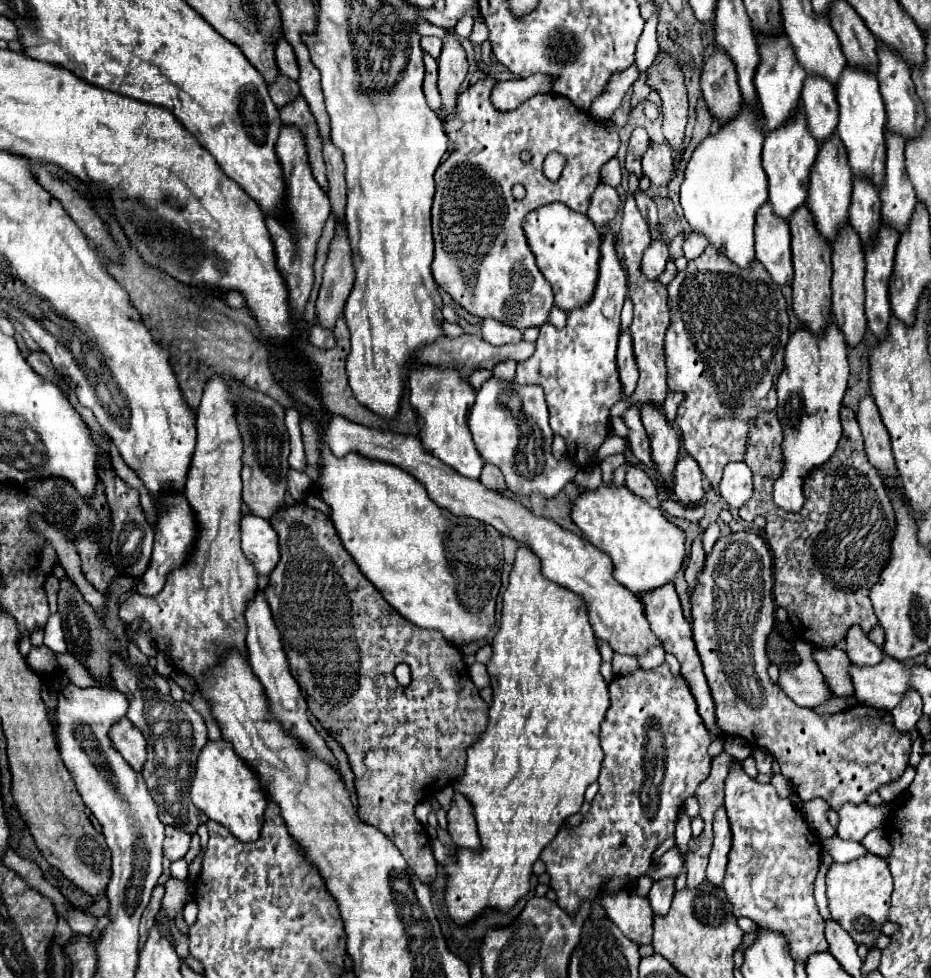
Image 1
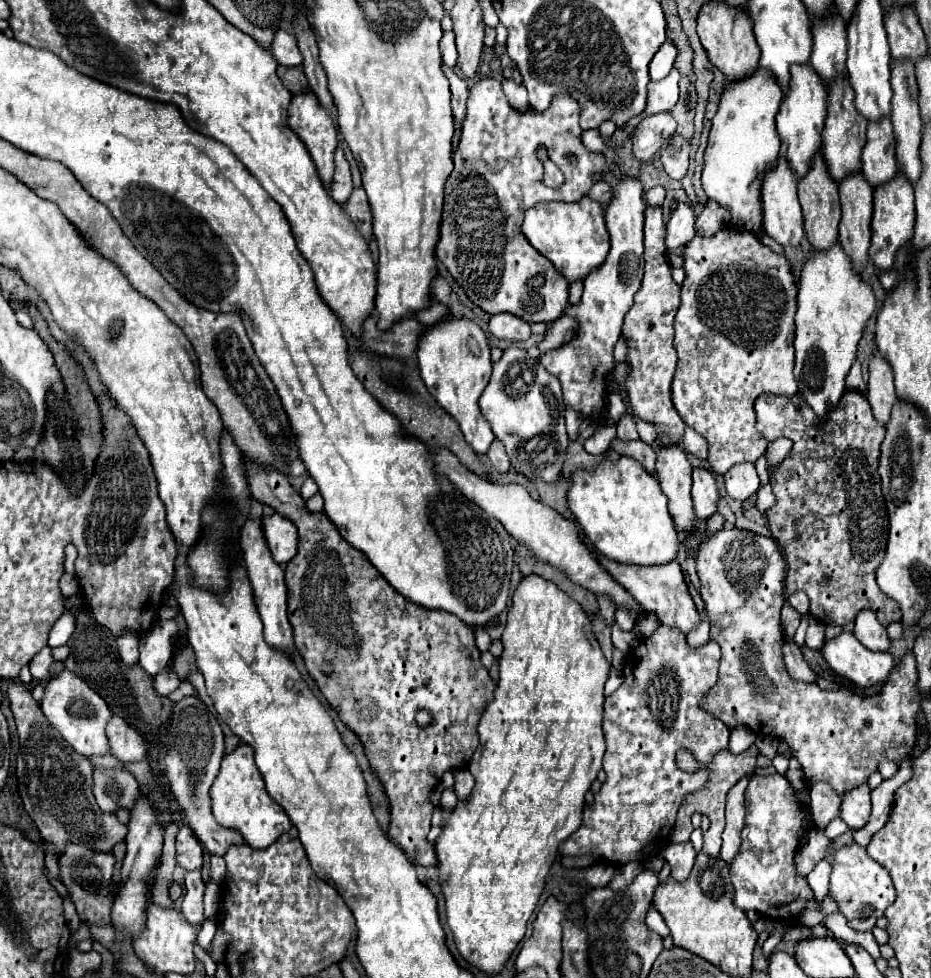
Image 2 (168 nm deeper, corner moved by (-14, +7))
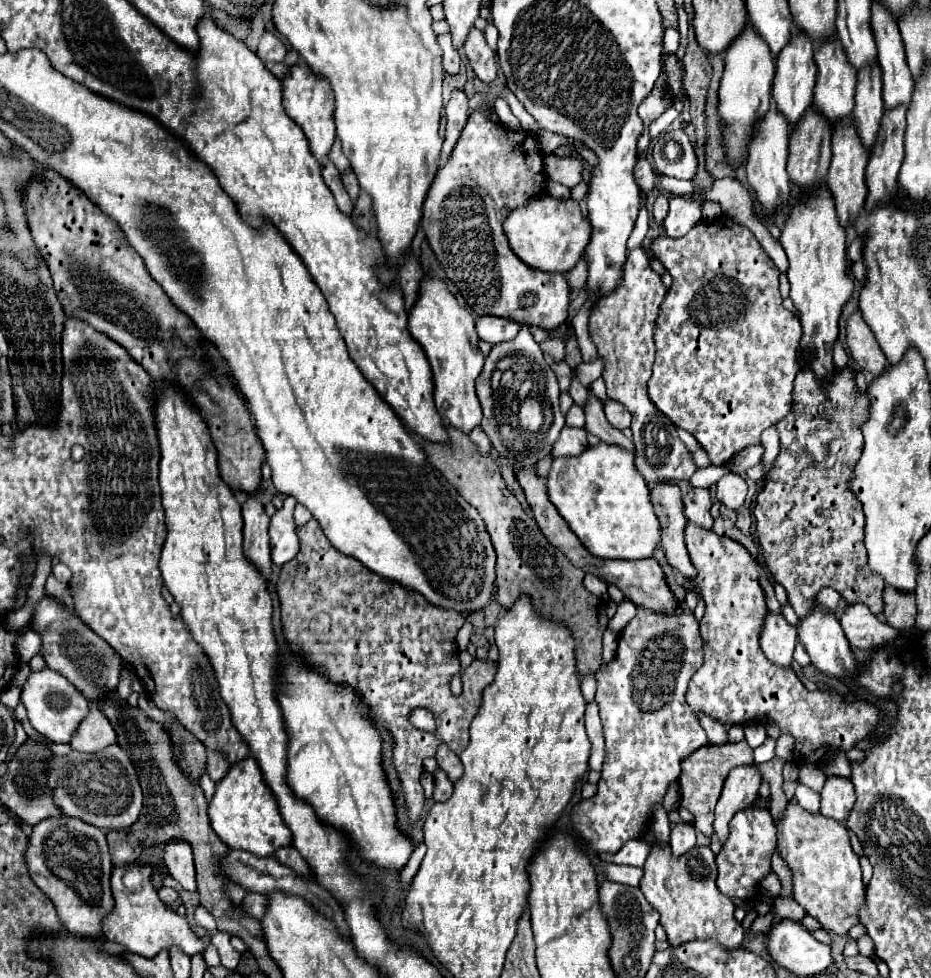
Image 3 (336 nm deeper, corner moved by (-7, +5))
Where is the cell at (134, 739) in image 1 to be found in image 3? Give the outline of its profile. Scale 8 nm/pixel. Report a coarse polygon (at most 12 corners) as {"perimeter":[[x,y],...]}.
{"perimeter":[[91,708],[75,728],[69,746],[97,752],[117,734],[101,710]]}

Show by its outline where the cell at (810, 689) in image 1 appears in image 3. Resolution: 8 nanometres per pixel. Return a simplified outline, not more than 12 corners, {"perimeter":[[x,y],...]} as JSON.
{"perimeter":[[765,614],[759,644],[777,666],[791,666],[797,630]]}

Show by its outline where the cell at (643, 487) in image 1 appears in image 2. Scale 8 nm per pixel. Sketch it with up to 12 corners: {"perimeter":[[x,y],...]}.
{"perimeter":[[642,440],[612,442],[620,456],[634,458],[656,476],[656,452]]}

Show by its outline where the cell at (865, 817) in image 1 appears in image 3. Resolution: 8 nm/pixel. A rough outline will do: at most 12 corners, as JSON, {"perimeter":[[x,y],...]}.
{"perimeter":[[827,776],[821,814],[845,822],[855,804],[849,778]]}

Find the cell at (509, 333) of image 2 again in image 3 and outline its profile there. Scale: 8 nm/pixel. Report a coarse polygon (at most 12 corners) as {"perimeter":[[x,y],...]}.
{"perimeter":[[481,316],[477,334],[489,344],[515,338],[521,326],[499,316]]}

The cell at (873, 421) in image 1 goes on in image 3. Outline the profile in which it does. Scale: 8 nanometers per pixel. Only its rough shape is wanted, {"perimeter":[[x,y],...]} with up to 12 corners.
{"perimeter":[[859,310],[847,320],[855,364],[879,376],[887,366]]}

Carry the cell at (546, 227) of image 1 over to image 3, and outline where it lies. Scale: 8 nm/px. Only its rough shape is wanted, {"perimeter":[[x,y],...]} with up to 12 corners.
{"perimeter":[[545,194],[513,208],[513,254],[559,274],[577,264],[591,224],[575,200]]}

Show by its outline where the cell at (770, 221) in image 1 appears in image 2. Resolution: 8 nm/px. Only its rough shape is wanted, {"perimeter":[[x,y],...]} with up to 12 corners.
{"perimeter":[[786,160],[762,182],[764,230],[800,246],[804,220],[798,178]]}

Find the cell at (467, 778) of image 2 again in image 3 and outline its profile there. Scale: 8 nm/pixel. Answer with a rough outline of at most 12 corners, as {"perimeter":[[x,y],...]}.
{"perimeter":[[439,746],[435,760],[451,782],[463,774],[461,760],[447,746]]}

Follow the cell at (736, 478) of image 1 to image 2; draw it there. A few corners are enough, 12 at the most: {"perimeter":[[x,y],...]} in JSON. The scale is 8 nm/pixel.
{"perimeter":[[752,462],[724,474],[728,496],[746,500],[760,486]]}

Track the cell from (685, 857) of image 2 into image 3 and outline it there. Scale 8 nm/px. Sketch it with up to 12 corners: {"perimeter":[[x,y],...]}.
{"perimeter":[[689,822],[671,828],[673,856],[695,846],[695,826]]}

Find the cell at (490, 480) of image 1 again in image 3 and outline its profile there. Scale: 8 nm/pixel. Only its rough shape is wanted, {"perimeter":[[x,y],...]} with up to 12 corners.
{"perimeter":[[477,426],[471,430],[471,440],[481,454],[489,454],[491,442]]}

